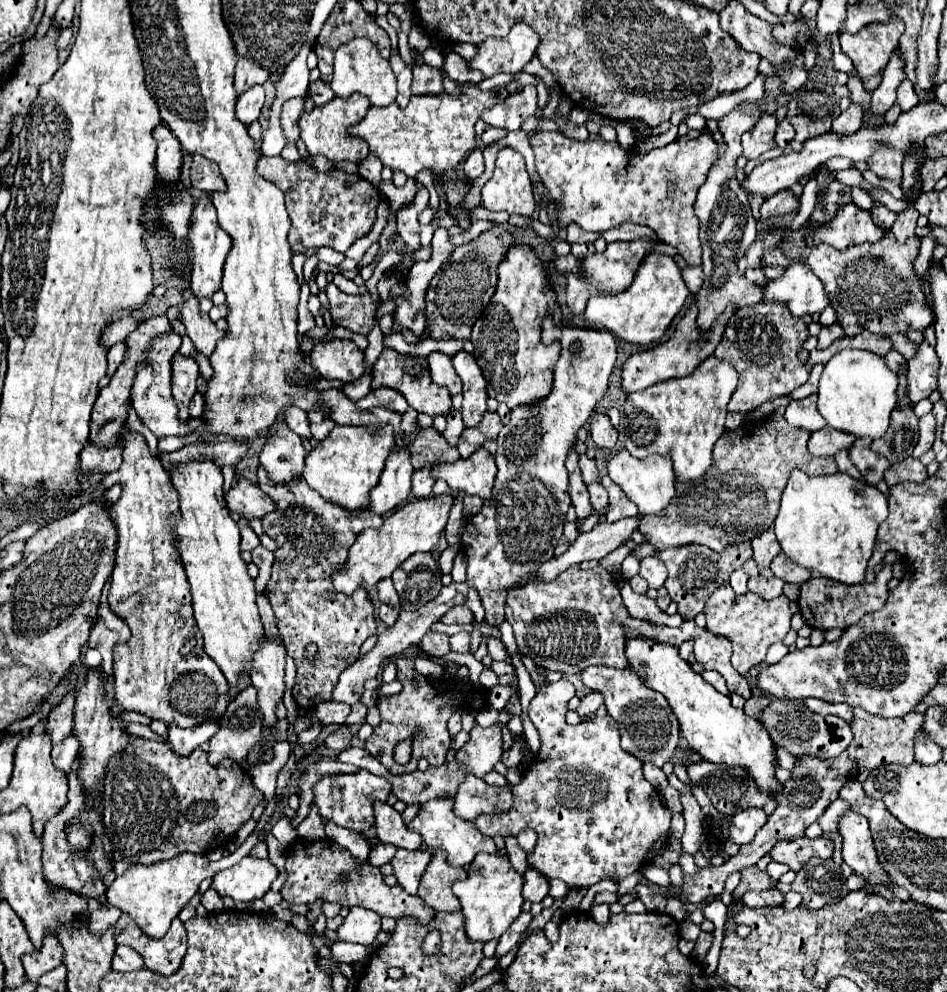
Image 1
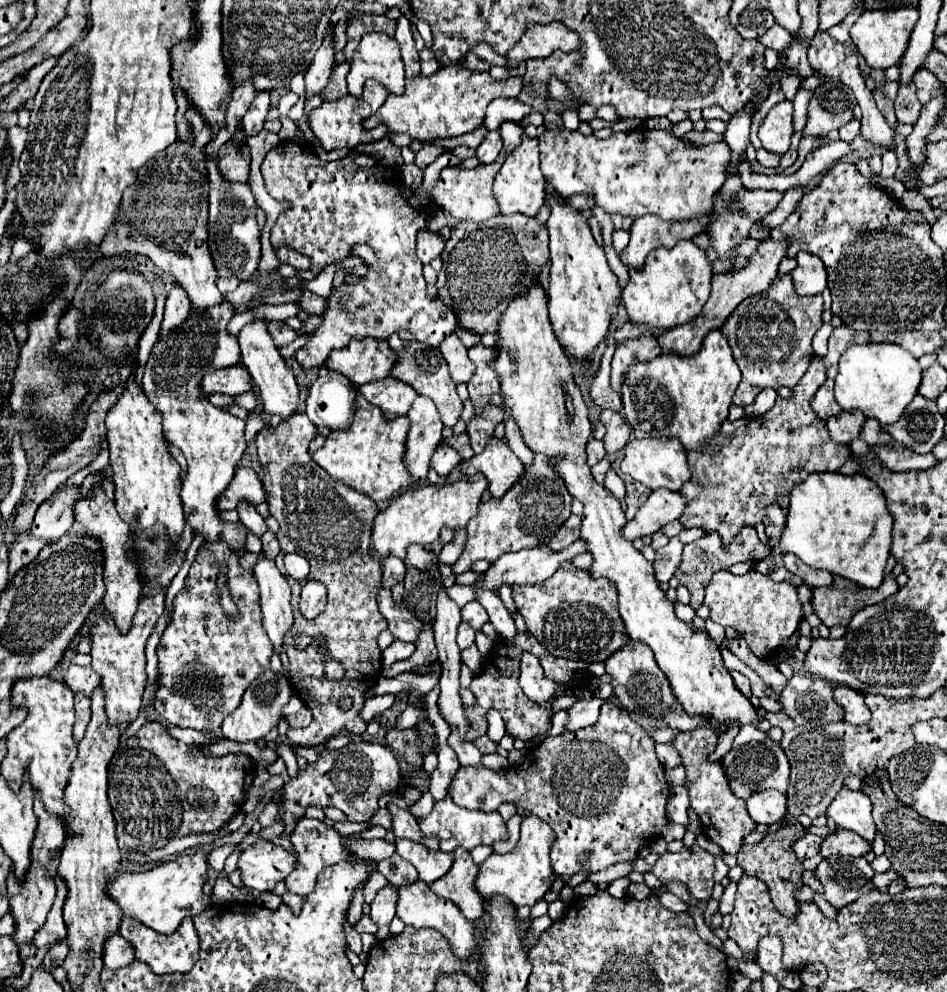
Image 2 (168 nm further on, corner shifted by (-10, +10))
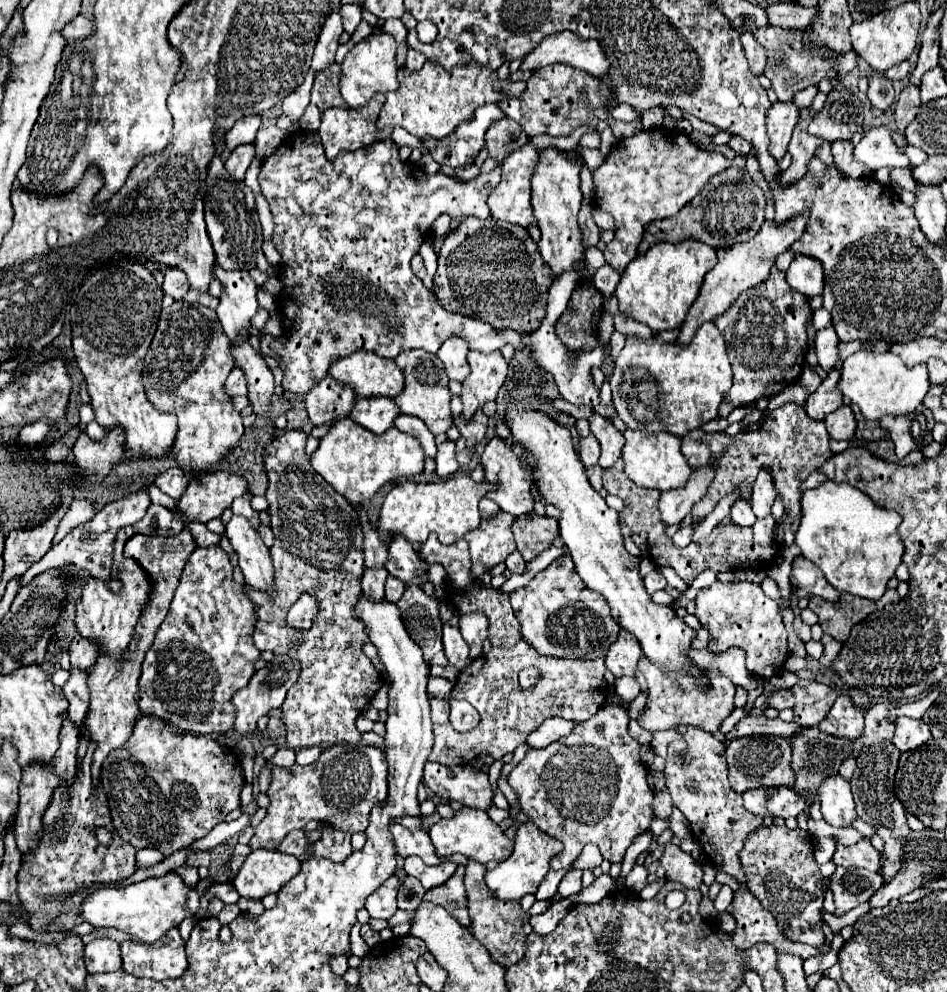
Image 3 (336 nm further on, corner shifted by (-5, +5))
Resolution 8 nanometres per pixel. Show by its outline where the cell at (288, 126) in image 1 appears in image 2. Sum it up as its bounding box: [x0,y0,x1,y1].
[305,33,335,99]

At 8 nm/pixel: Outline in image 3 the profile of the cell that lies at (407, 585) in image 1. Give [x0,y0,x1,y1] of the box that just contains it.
[398,586,448,666]

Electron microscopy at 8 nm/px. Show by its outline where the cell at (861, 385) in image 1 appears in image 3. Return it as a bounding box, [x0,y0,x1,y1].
[840,350,930,420]

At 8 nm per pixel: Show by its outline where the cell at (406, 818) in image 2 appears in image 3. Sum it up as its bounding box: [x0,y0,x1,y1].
[390,824,440,866]

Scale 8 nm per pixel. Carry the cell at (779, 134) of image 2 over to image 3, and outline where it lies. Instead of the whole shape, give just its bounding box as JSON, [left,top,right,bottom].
[766,102,800,160]

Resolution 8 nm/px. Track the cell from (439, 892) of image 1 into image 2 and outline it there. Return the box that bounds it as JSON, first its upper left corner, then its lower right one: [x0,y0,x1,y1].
[429,849,485,921]

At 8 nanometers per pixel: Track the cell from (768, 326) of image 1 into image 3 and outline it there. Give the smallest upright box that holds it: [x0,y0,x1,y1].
[714,268,810,418]

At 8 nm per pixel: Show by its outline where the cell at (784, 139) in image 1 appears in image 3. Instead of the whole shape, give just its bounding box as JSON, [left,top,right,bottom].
[794,86,818,108]

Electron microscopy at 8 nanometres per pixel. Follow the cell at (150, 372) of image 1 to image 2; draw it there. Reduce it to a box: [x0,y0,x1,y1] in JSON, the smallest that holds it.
[157,285,191,341]

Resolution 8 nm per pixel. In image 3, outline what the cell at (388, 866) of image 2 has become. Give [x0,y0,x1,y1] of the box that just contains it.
[398,876,424,910]

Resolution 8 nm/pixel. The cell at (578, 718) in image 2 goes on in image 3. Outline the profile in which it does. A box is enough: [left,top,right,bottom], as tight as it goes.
[526,718,576,748]

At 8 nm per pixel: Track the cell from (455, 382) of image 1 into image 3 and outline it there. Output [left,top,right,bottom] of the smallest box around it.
[438,336,470,382]

